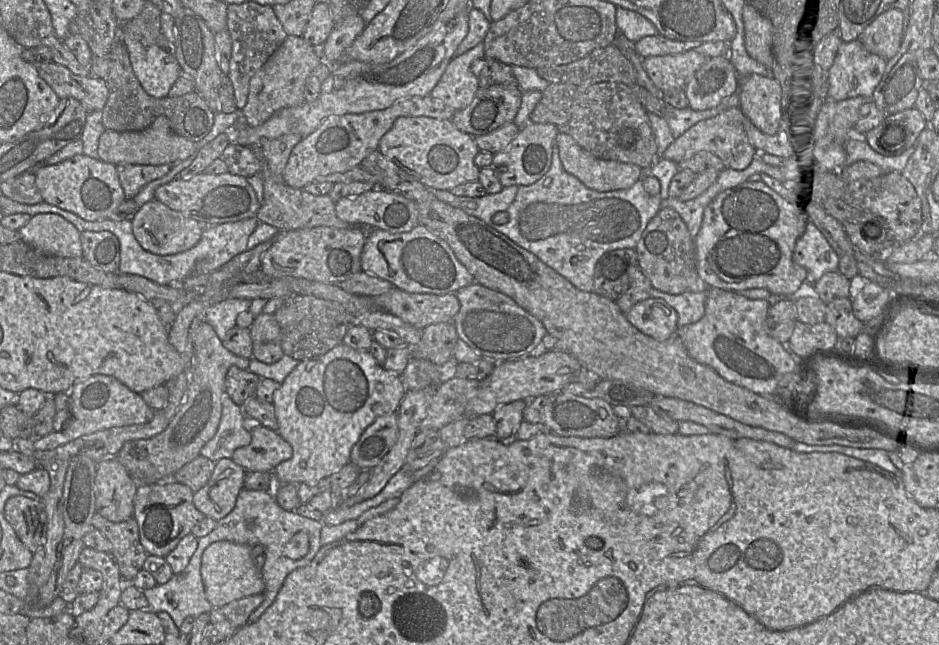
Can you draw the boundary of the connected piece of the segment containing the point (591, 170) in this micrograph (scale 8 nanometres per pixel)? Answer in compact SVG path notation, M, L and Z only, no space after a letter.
M559 132L555 138L555 145L565 171L578 178L586 187L592 190L607 192L626 189L641 178L642 168L639 166L597 158L580 147L568 134Z

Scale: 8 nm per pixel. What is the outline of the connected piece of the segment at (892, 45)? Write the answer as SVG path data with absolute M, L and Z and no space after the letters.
M889 9L874 19L857 40L864 48L885 61L894 57L904 36L904 13Z

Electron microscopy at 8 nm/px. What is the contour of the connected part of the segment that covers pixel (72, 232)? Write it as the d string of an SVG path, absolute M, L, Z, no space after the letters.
M43 213L31 216L29 222L17 230L21 240L36 250L60 257L82 257L80 232L58 214Z

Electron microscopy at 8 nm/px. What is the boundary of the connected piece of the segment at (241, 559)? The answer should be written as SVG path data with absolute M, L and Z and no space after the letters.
M221 540L208 546L201 561L201 577L208 601L220 608L241 598L264 592L265 583L251 557L251 546Z

